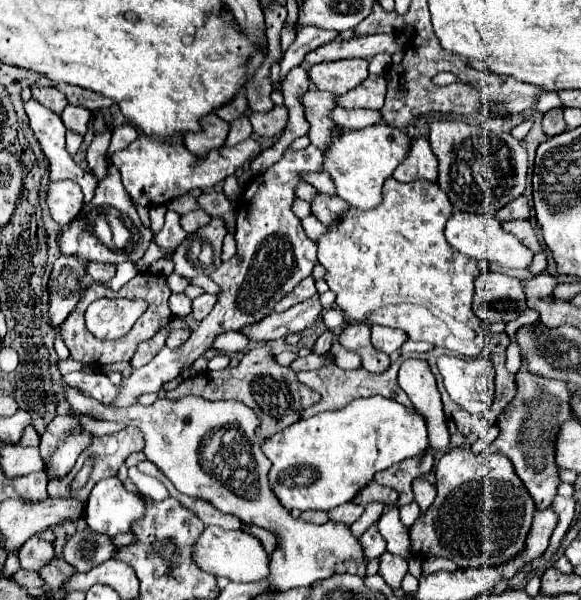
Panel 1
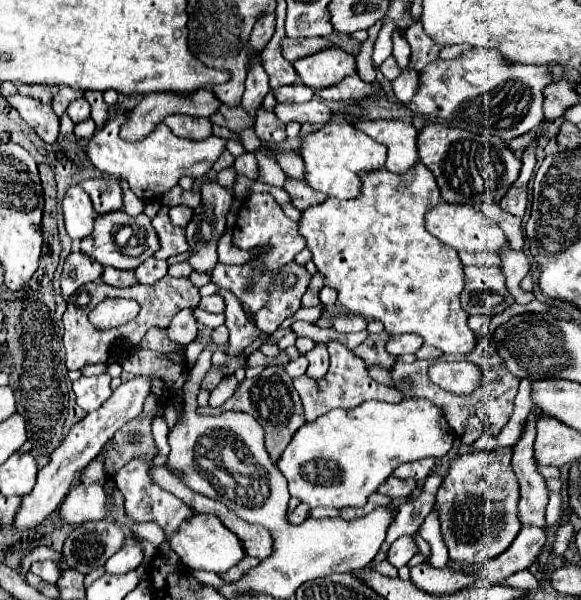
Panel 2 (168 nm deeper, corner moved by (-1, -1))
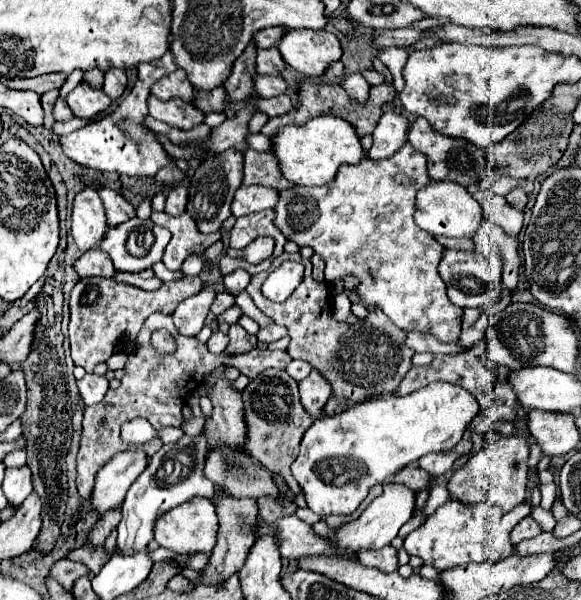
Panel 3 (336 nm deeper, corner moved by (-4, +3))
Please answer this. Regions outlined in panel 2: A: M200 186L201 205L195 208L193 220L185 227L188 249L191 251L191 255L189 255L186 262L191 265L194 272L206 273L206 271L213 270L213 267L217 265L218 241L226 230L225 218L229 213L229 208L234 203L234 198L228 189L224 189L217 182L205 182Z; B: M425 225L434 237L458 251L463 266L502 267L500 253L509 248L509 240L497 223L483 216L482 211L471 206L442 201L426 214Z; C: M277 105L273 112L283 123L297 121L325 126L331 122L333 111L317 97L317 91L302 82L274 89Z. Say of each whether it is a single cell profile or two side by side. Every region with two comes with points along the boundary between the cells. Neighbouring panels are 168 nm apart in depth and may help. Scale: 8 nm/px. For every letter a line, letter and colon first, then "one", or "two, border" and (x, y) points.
A: one
B: two, border (458, 252), (463, 250), (468, 252), (486, 250), (499, 255)
C: two, border (316, 97), (305, 102), (278, 102)

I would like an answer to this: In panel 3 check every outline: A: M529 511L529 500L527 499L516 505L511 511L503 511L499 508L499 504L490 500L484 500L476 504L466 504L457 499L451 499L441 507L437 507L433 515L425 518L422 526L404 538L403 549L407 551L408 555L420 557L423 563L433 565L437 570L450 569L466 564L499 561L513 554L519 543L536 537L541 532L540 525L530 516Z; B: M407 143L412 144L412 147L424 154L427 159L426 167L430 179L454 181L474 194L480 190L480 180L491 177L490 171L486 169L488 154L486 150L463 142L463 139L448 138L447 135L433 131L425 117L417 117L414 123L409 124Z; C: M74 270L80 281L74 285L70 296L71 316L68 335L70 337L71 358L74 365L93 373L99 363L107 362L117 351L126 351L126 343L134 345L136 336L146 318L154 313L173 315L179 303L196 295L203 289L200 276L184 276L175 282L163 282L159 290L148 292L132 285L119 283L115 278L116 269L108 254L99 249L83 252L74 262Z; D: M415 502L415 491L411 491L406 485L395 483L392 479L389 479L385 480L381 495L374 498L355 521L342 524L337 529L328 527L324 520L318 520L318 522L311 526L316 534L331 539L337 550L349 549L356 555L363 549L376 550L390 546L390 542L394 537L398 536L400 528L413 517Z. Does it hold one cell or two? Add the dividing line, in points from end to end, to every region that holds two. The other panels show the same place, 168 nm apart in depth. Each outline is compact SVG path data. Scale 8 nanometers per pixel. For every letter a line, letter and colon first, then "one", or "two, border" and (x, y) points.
A: two, border (529, 515), (526, 515), (508, 535), (508, 541), (514, 548)
B: one
C: two, border (80, 278), (85, 276), (114, 278)
D: one

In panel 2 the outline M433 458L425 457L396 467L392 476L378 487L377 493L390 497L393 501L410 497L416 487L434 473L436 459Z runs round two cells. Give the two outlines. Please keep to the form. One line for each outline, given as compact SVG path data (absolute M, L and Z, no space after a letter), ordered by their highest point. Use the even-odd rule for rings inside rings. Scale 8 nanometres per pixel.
M425 457L418 461L402 464L395 468L392 477L397 477L397 479L413 479L422 484L424 480L428 479L429 475L434 473L436 459L433 458Z
M390 476L377 489L377 493L390 497L391 500L403 499L410 497L420 483L413 479L397 479L397 477Z

